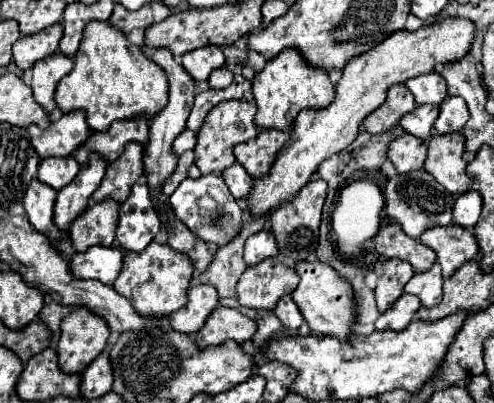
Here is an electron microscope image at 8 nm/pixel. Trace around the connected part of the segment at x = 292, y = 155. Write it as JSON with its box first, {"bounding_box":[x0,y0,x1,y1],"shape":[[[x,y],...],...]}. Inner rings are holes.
{"bounding_box":[248,17,476,215],"shape":[[[446,17],[442,21],[422,25],[418,31],[396,31],[370,51],[352,57],[344,67],[340,83],[336,85],[334,101],[324,109],[300,111],[292,125],[292,137],[278,153],[270,175],[254,181],[254,189],[248,197],[252,215],[264,215],[290,201],[310,181],[312,173],[324,159],[346,149],[356,139],[362,119],[386,101],[386,91],[392,85],[406,83],[410,77],[432,73],[440,65],[466,57],[474,43],[474,31],[476,25],[470,19]]]}

